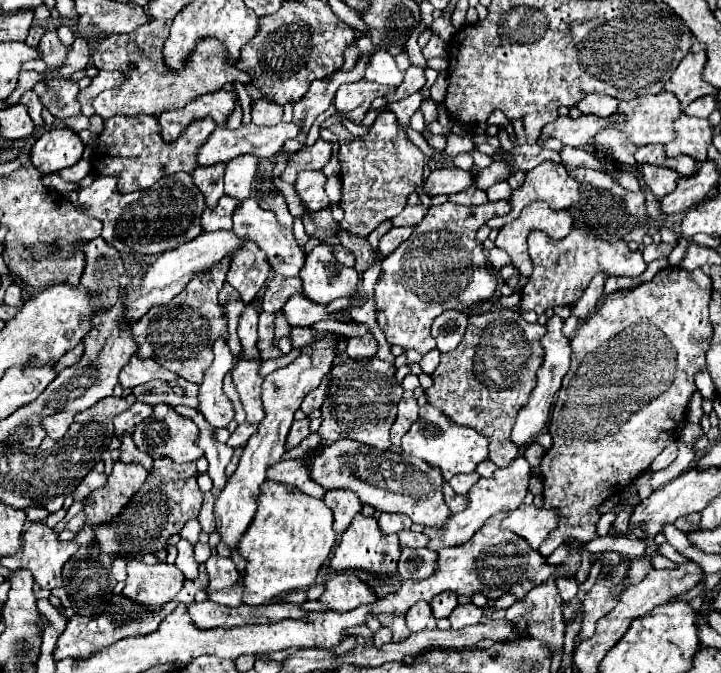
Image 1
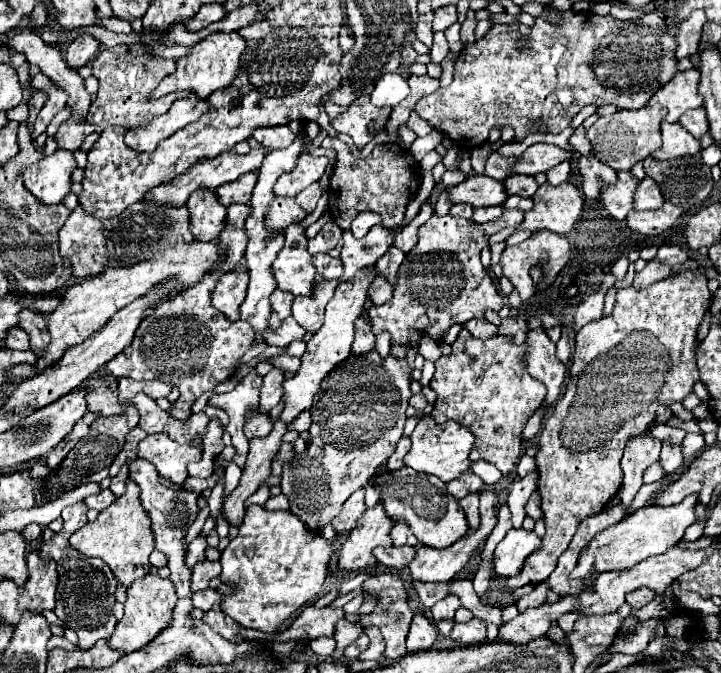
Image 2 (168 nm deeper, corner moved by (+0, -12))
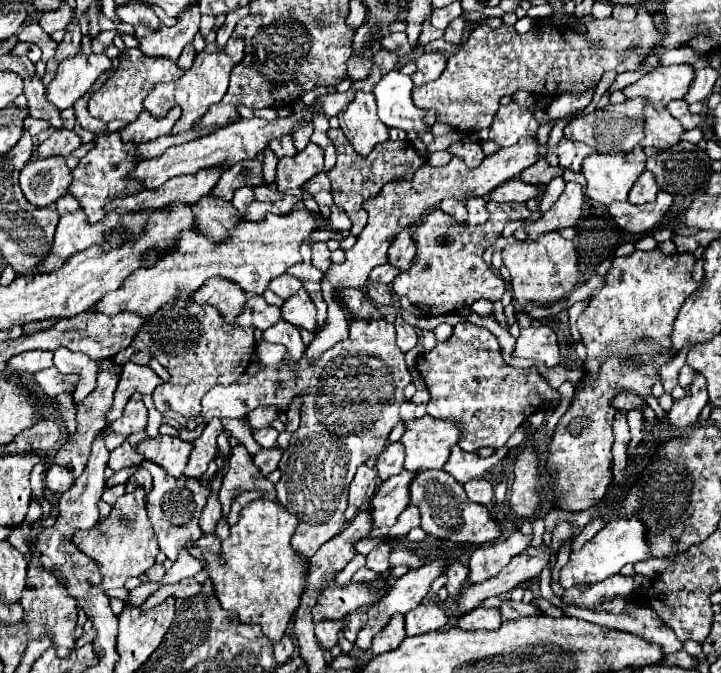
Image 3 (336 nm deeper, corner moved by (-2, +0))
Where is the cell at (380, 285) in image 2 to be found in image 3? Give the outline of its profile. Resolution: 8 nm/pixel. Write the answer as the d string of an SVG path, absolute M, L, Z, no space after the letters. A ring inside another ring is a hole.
M369 284L367 286L367 296L375 302L375 304L381 304L381 306L389 306L393 302L393 292L389 288L389 284Z

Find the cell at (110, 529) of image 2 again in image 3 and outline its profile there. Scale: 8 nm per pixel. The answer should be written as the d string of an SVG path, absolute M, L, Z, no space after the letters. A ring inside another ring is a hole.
M137 488L133 494L123 494L115 504L111 514L101 520L91 530L79 530L73 534L73 544L91 560L99 564L99 572L103 576L101 588L121 588L127 578L145 574L153 564L155 556L159 554L159 546L155 544L155 532L151 532L151 522L147 520L145 510L145 492L143 488Z

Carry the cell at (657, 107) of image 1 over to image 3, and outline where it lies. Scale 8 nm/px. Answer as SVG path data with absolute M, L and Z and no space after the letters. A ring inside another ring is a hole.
M633 98L633 100L625 100L621 104L609 104L603 110L595 110L591 114L577 116L575 120L571 120L565 126L563 138L573 140L573 142L585 142L595 152L601 152L601 154L609 154L615 150L631 150L643 140L643 108L645 108L645 104L647 102L643 98Z

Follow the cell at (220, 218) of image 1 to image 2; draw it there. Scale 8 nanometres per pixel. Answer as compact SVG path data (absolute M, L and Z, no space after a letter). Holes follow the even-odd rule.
M233 204L227 208L227 226L233 226L233 228L241 228L245 224L245 218L249 216L249 206L245 204Z

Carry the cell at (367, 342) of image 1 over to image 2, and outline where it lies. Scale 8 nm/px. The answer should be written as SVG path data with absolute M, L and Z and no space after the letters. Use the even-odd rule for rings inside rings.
M359 316L355 322L355 342L353 342L353 356L365 354L375 350L375 336L365 316Z

